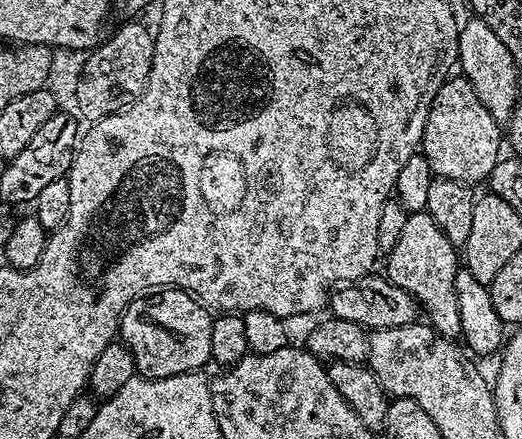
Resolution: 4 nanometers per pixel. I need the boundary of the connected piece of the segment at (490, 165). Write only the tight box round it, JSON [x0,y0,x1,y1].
[421,77,501,185]

